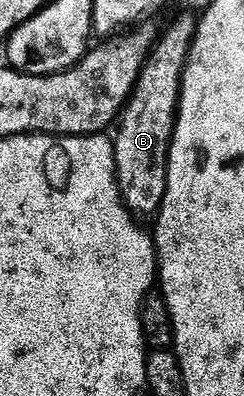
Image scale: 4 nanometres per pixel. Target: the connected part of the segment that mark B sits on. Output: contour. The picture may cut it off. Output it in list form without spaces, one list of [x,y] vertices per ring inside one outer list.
[[[181,16],[160,35],[152,53],[140,72],[137,83],[123,108],[114,135],[116,180],[121,199],[136,217],[154,217],[166,195],[166,172],[170,141],[177,123],[177,108],[181,98],[182,74],[193,47],[198,19]]]

